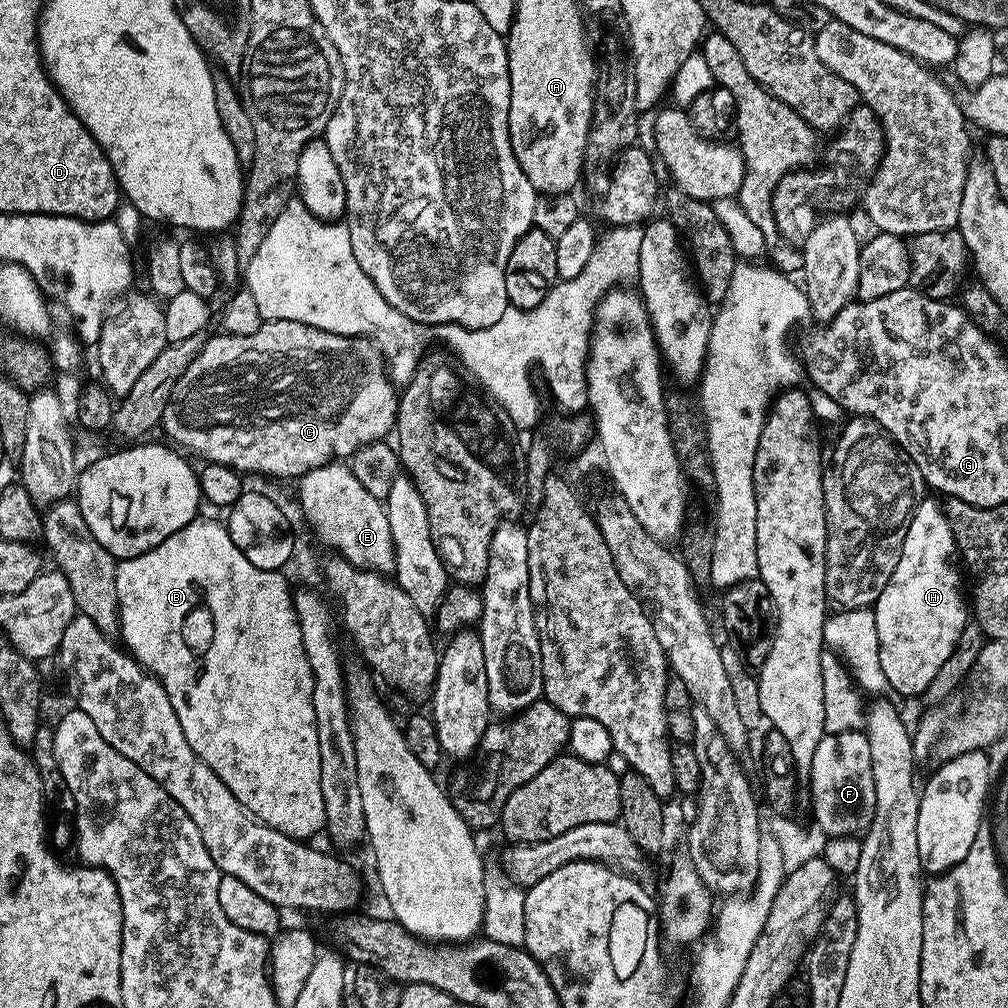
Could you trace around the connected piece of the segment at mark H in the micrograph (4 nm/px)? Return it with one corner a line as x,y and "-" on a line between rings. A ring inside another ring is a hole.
921,499
912,512
912,525
906,530
898,566
894,566
894,574
890,574
874,605
878,656
881,658
882,674
886,676
887,687
891,690
893,688
900,696
916,698
923,697
926,686
934,682
934,674
942,670
946,658
950,658
958,642
958,634
962,634
962,630
970,622
970,608
968,612
967,606
964,605
964,596
960,593
961,565
958,563
956,539
950,530
950,522
944,517
941,501
928,499

